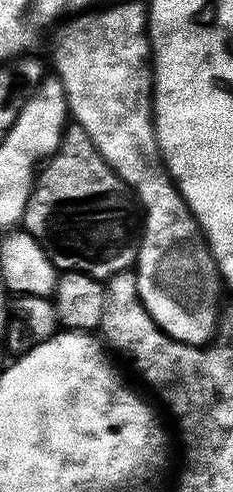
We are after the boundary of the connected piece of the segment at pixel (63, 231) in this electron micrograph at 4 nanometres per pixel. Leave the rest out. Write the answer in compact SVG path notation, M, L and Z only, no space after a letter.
M76 125L65 127L56 154L45 165L40 168L26 203L23 227L40 243L58 272L77 271L78 252L69 248L77 235L85 249L100 239L109 243L122 235L125 240L114 249L112 258L115 263L117 258L118 268L132 268L141 248L143 212L133 192L109 168L109 162L98 153L86 131Z

